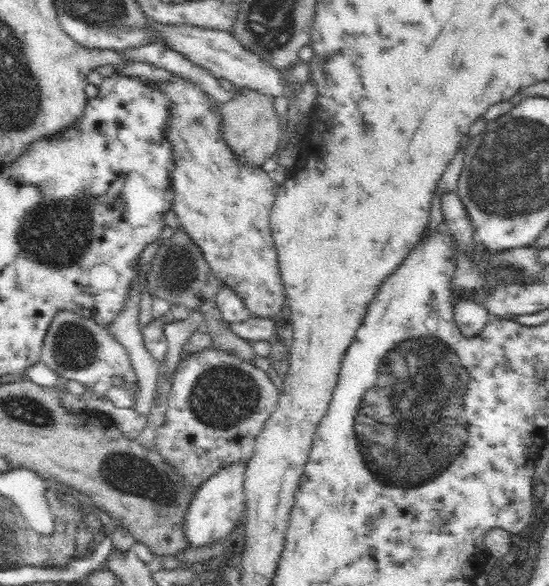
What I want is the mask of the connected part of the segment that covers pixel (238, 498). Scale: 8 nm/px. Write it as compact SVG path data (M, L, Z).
M244 459L229 461L209 475L195 493L186 513L186 535L193 546L203 546L216 540L225 540L235 523L246 509L244 490L245 472L248 462Z

